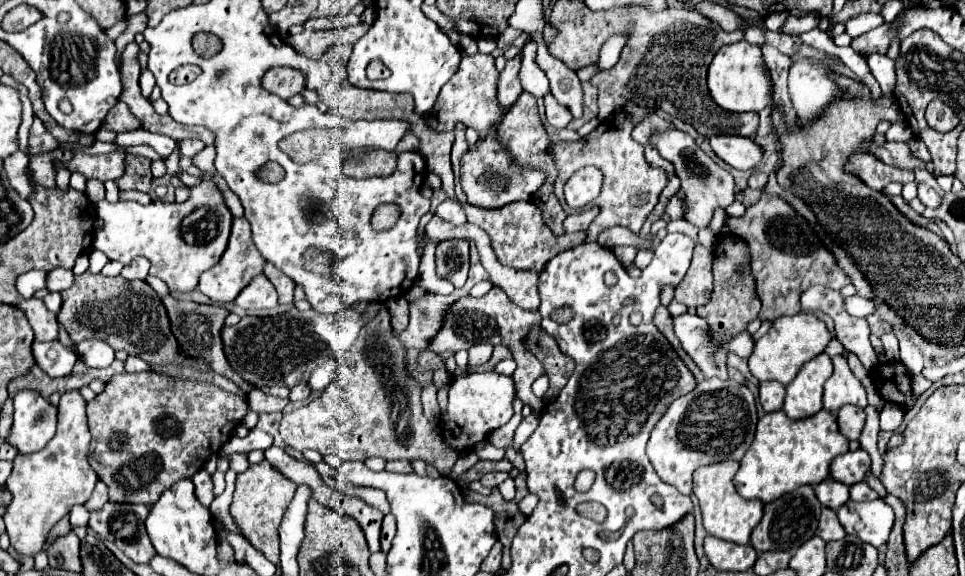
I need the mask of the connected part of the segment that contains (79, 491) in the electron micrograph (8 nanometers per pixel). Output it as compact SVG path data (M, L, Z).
M79 390L63 394L57 410L59 422L55 436L47 442L47 446L41 452L17 456L13 462L13 472L5 482L13 500L7 506L3 518L7 524L11 546L15 546L15 550L21 556L35 556L37 552L41 552L49 530L65 514L69 514L69 510L75 504L85 504L97 482L97 474L91 470L87 460L91 434L85 418L85 400L79 394Z

